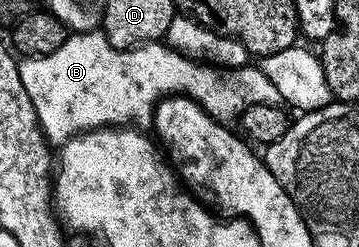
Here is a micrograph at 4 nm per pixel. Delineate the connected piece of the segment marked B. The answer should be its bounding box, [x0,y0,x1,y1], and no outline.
[18,29,272,145]

